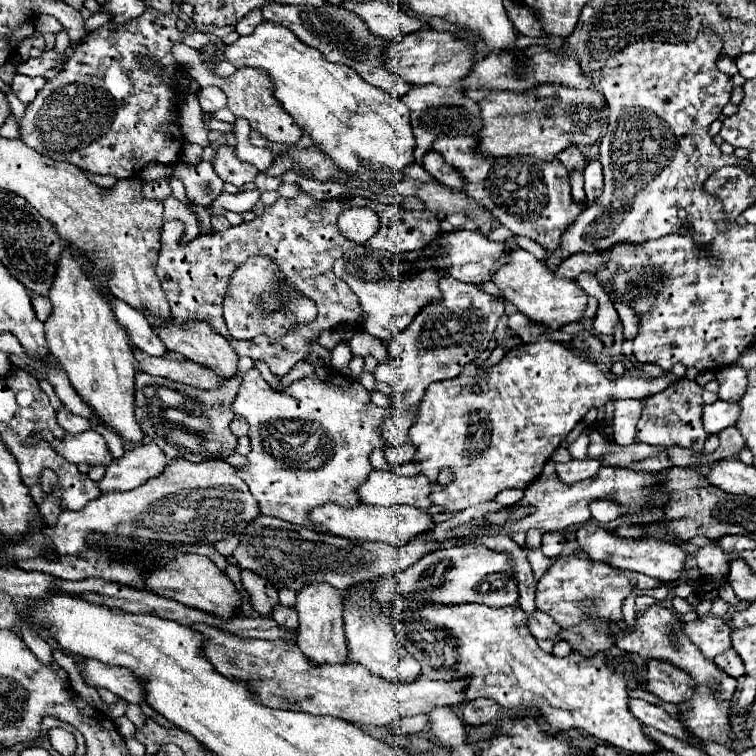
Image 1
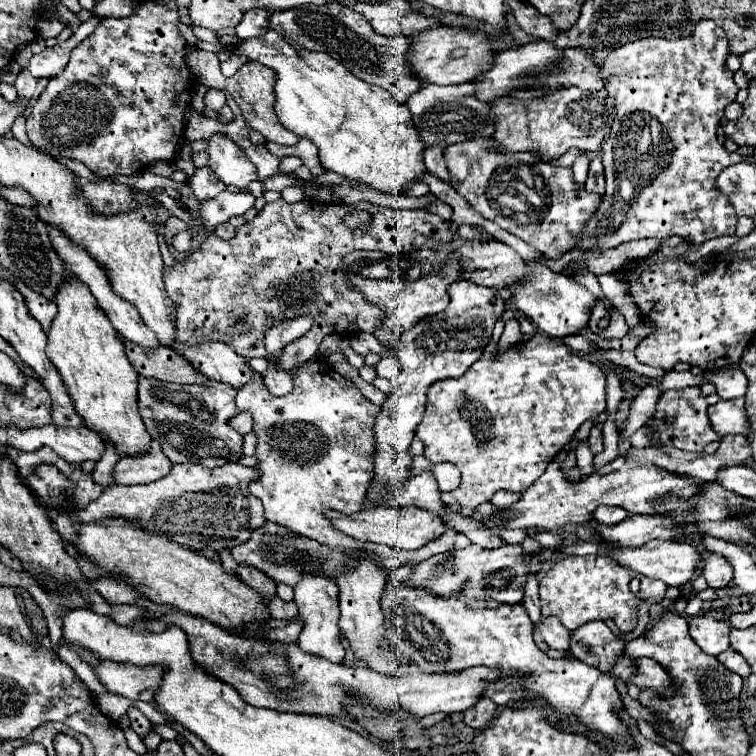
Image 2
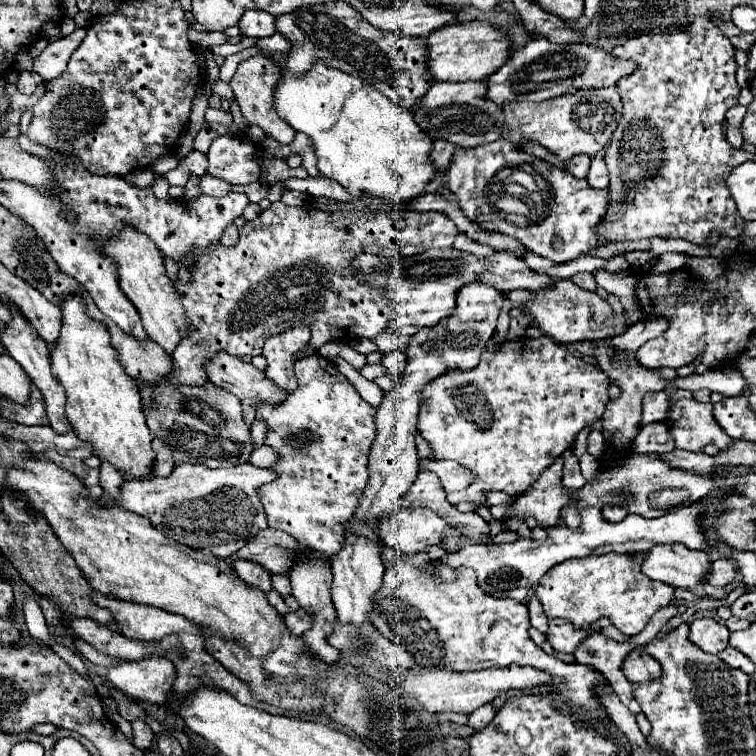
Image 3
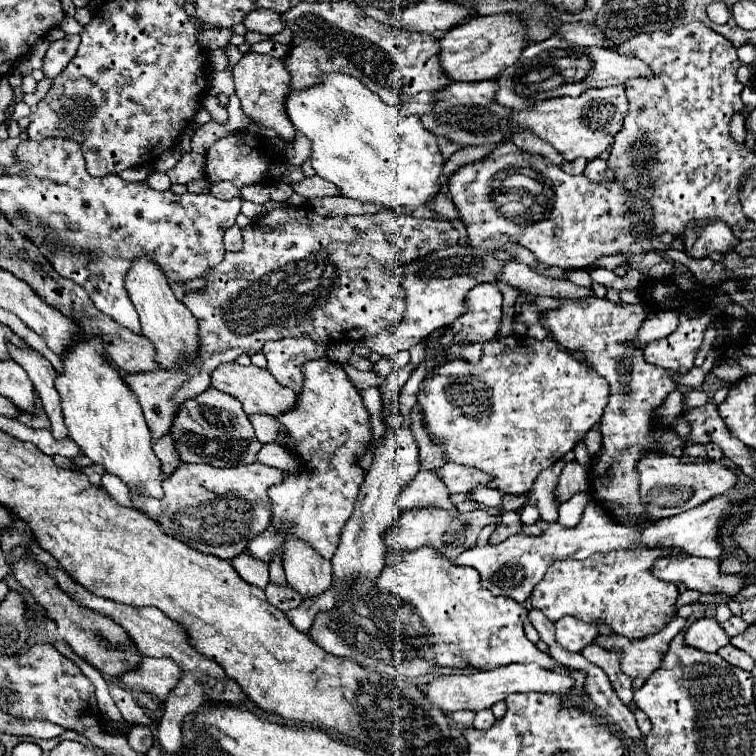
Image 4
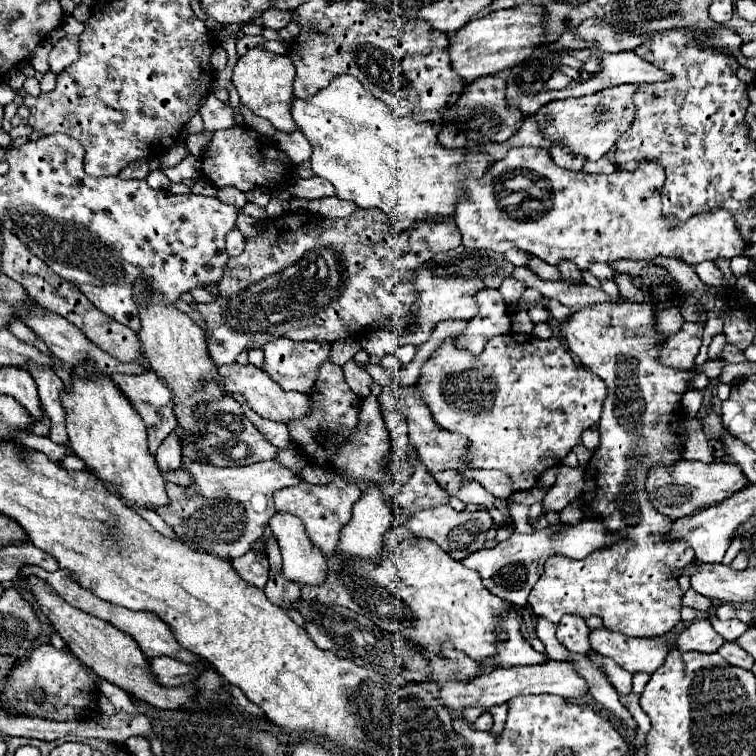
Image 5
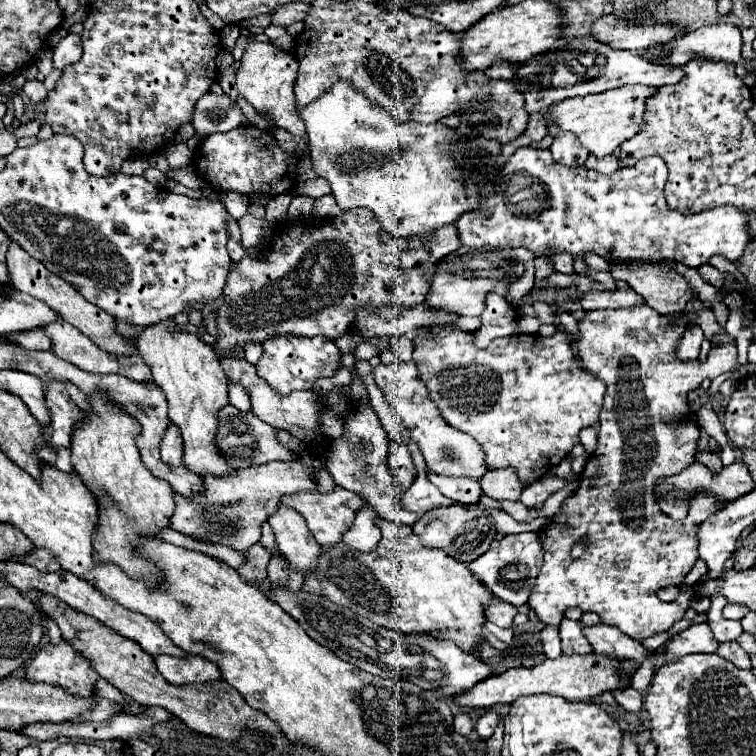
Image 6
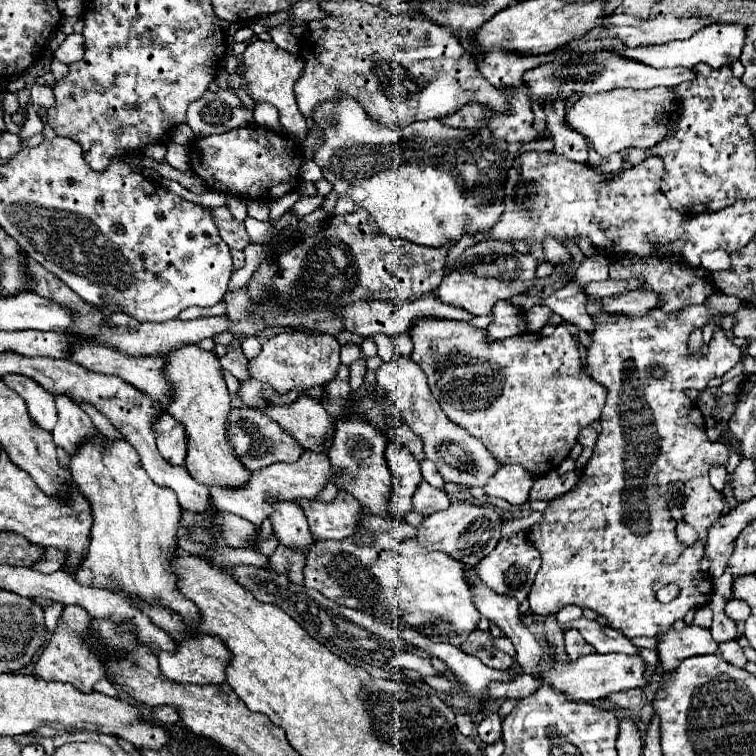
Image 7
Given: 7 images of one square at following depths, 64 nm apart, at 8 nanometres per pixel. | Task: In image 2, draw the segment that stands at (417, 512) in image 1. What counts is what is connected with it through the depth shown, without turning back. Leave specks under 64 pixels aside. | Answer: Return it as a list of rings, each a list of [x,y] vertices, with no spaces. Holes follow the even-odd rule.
[[[364,506],[360,512],[354,512],[352,516],[342,516],[342,512],[328,510],[326,512],[328,520],[332,526],[336,526],[340,532],[364,540],[364,542],[374,542],[374,544],[388,544],[392,548],[400,550],[416,550],[422,548],[426,542],[442,536],[446,532],[444,522],[440,516],[416,508],[416,506],[402,506],[402,508],[388,508],[388,506]]]

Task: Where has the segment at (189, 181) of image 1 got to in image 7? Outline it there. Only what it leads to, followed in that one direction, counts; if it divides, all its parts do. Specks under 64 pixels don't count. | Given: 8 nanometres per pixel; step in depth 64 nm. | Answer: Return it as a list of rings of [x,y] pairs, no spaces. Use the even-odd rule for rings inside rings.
[[[228,196],[228,204],[226,204],[226,208],[232,212],[232,216],[236,218],[236,220],[244,220],[246,218],[246,198],[242,198],[242,196]]]

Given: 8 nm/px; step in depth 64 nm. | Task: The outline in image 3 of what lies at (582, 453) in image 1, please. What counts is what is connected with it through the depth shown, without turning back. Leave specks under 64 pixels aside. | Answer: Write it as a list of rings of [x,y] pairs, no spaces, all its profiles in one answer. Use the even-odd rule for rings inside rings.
[[[584,452],[584,454],[580,456],[580,468],[582,468],[582,476],[584,476],[586,480],[590,480],[590,478],[594,478],[594,474],[596,474],[596,470],[598,470],[598,460],[596,460],[592,454]]]

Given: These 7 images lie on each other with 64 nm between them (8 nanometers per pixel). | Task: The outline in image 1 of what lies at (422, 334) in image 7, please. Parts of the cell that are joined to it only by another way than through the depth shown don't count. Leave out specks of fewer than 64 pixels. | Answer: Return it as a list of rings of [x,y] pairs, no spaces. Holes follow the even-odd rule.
[[[548,338],[512,348],[496,366],[488,370],[488,374],[482,372],[482,376],[478,378],[482,394],[472,392],[476,368],[478,366],[466,366],[458,378],[430,384],[420,404],[420,412],[416,412],[416,424],[412,424],[408,432],[410,444],[416,448],[412,462],[420,468],[420,474],[430,478],[430,500],[434,506],[440,506],[444,510],[442,514],[456,514],[464,508],[490,502],[508,486],[526,488],[528,484],[532,484],[532,480],[540,476],[544,462],[560,446],[566,434],[584,418],[588,408],[604,406],[608,400],[618,398],[646,398],[650,394],[662,392],[668,384],[678,380],[672,372],[666,372],[662,378],[654,380],[638,378],[632,374],[610,380],[596,364],[574,356],[570,348]],[[444,466],[452,468],[454,478],[452,484],[440,486],[436,482],[436,476],[438,472],[442,472]]]

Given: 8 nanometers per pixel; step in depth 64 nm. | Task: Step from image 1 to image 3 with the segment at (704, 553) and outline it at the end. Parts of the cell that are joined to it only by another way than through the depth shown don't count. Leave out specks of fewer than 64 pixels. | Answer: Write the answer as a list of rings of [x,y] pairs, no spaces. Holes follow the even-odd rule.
[[[718,558],[710,564],[710,574],[708,574],[708,584],[714,588],[724,588],[726,584],[730,584],[736,576],[736,566],[732,560],[726,558]]]

